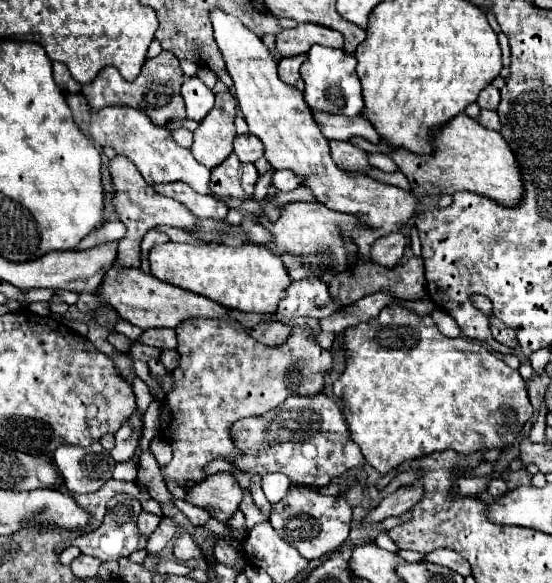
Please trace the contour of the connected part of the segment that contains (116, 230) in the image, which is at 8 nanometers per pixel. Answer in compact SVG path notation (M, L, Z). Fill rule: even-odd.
M120 221L105 222L104 225L86 236L76 247L76 250L90 249L96 245L99 245L108 241L119 241L126 235L126 227Z

